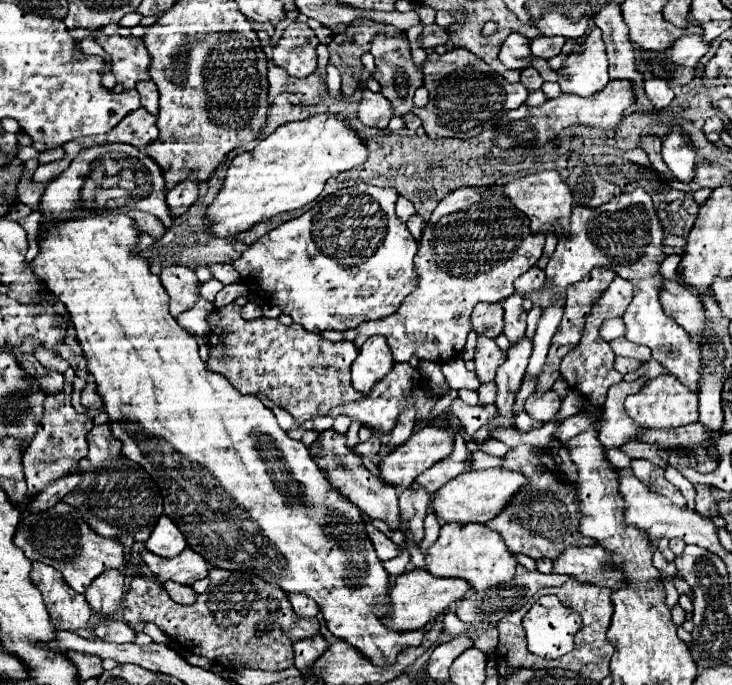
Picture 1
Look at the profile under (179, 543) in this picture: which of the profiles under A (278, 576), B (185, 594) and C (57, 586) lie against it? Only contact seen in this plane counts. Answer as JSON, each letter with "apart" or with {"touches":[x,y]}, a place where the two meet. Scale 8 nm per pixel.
{"A":{"touches":[177,527]},"B":"apart","C":"apart"}

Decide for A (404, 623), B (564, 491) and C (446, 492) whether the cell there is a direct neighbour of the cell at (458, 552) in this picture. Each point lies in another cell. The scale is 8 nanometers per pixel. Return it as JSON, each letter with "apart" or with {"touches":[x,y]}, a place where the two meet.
{"A":{"touches":[448,577]},"B":{"touches":[501,537]},"C":{"touches":[462,524]}}

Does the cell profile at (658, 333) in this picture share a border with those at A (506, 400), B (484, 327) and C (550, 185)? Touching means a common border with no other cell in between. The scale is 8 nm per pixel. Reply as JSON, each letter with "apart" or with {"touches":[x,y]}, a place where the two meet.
{"A":{"touches":[528,359]},"B":"apart","C":{"touches":[568,221]}}

